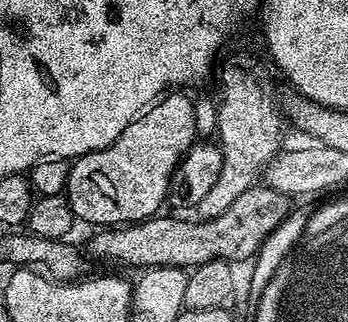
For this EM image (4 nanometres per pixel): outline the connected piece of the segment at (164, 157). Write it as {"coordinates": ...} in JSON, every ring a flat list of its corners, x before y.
{"coordinates":[[181,89,166,93,140,115,111,145,72,160,64,189,74,216,101,229,154,218,170,194,173,171,197,135,197,111]]}

